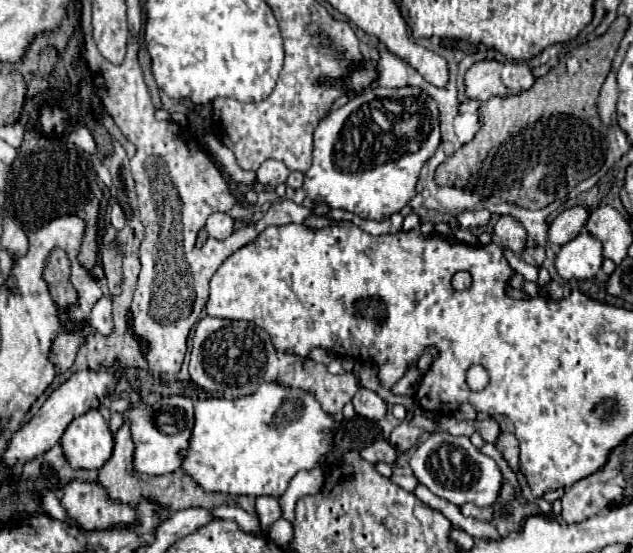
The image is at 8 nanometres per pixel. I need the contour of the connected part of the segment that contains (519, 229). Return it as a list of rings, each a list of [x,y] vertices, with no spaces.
[[[499,216],[495,226],[493,226],[493,234],[505,244],[509,246],[515,254],[525,250],[525,242],[527,242],[527,232],[523,228],[523,224],[519,220],[515,220],[513,216]]]

